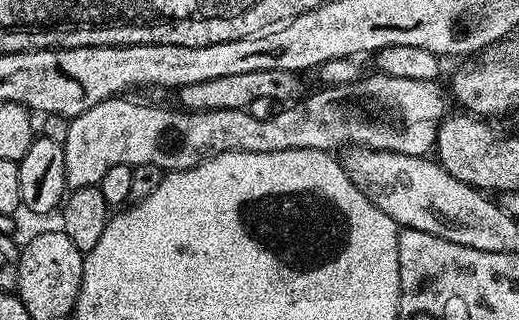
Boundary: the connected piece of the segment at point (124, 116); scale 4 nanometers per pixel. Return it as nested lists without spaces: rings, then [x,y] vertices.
[[[380,71],[375,75],[375,77],[362,76],[351,85],[322,88],[322,93],[313,93],[310,97],[302,96],[288,107],[281,108],[279,115],[274,115],[271,119],[255,119],[255,115],[251,115],[248,109],[186,113],[180,107],[173,110],[160,109],[157,105],[140,105],[137,101],[128,101],[130,98],[125,95],[112,97],[103,103],[95,103],[91,111],[83,111],[83,115],[70,120],[63,151],[65,184],[70,190],[92,185],[100,186],[103,175],[107,175],[111,167],[120,165],[154,165],[166,171],[190,169],[215,155],[223,155],[231,151],[291,151],[292,149],[341,151],[346,147],[360,147],[375,151],[395,151],[399,155],[416,157],[432,154],[441,122],[450,112],[451,101],[446,90],[444,93],[437,81],[395,79]]]

